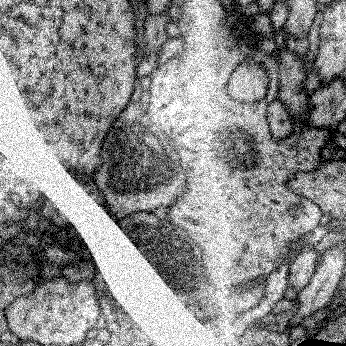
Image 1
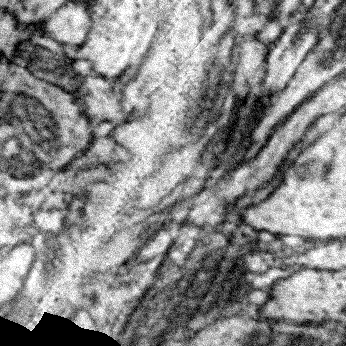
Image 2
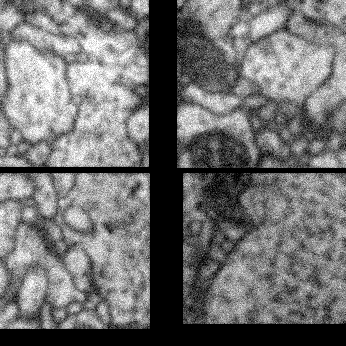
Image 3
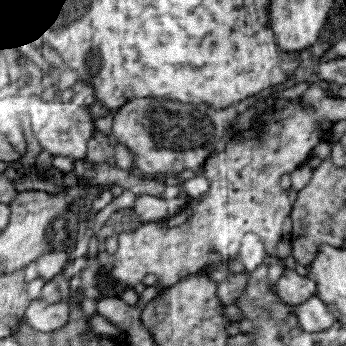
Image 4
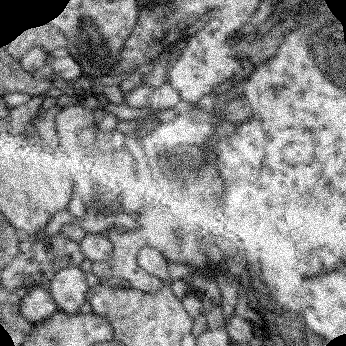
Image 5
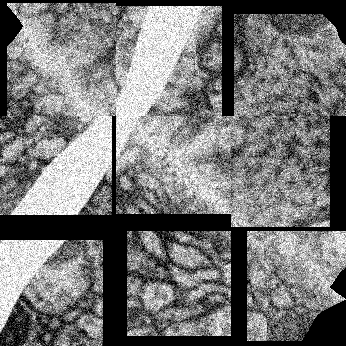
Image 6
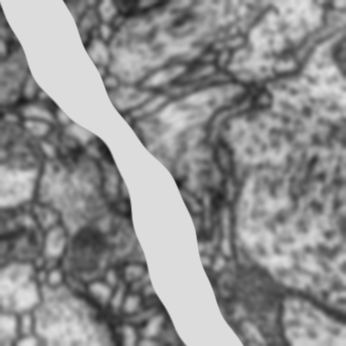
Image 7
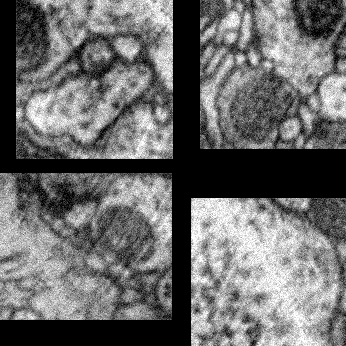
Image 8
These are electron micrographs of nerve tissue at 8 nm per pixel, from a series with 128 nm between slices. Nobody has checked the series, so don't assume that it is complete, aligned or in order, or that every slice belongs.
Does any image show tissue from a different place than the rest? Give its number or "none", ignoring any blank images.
2

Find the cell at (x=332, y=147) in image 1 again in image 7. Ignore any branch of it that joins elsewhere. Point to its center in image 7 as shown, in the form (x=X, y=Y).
(x=46, y=217)

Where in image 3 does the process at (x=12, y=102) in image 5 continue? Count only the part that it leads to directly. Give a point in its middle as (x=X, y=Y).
(x=40, y=19)

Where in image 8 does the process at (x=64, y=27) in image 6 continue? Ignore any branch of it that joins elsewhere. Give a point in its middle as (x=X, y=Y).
(x=138, y=149)

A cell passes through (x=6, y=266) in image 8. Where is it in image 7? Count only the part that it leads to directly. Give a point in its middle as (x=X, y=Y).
(x=165, y=75)

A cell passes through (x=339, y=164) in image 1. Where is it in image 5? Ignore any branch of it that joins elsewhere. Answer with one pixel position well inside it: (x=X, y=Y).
(x=31, y=178)

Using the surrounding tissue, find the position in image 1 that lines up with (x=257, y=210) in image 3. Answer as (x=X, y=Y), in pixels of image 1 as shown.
(x=95, y=114)

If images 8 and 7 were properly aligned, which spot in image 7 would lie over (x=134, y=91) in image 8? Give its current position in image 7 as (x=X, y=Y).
(x=237, y=56)

